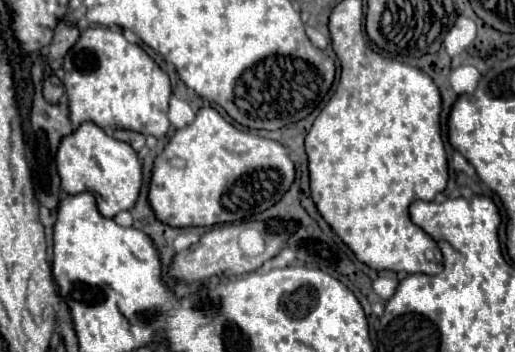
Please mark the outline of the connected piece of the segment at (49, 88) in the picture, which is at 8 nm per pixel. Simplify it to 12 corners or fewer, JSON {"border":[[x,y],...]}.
{"border":[[55,74],[43,80],[45,100],[55,104],[63,86]]}

